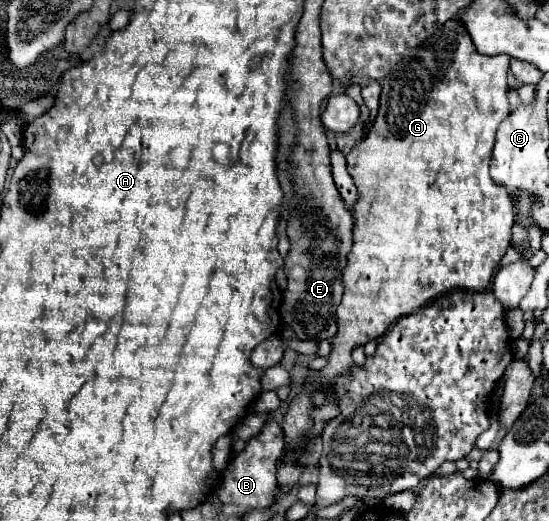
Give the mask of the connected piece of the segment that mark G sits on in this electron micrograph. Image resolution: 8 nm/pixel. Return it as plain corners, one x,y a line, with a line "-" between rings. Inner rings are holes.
448,20
442,26
442,36
430,36
420,48
410,50
410,54
406,54
406,58
402,58
402,62
398,62
398,66
394,66
394,70
390,70
390,74
382,80
382,96
380,96
378,118
372,124
372,128
368,130
366,138
360,144
356,144
354,150
346,156
348,172
350,172
350,176
354,180
354,186
358,188
358,198
356,198
356,204
352,208
352,212
354,212
352,248
348,252
348,264
346,264
344,274
342,274
344,296
342,296
342,304
336,310
338,332
336,332
336,336
332,340
332,352
328,356
328,364
326,364
326,368
320,370
320,384
322,384
322,392
326,394
326,402
322,406
314,406
314,410
310,414
312,420
314,420
314,426
306,434
304,448
308,448
316,438
322,436
322,430
324,430
326,422
330,422
332,418
336,418
340,414
338,396
336,396
334,386
336,386
338,376
350,374
350,370
354,366
354,360
352,360
352,350
354,348
366,346
370,340
376,340
398,318
402,318
406,314
412,314
420,306
426,306
434,298
440,298
444,292
450,292
450,290
486,290
488,288
488,284
490,284
502,256
506,254
506,250
510,246
512,226
514,226
512,200
506,194
506,188
494,186
494,180
490,178
490,156
492,156
492,148
494,148
494,140
496,140
496,130
498,130
500,122
510,114
508,90
506,90
508,66
510,66
508,56
502,56
502,54
500,56
482,56
482,54
478,54
474,44
470,42
470,36
464,30
462,22
460,20

